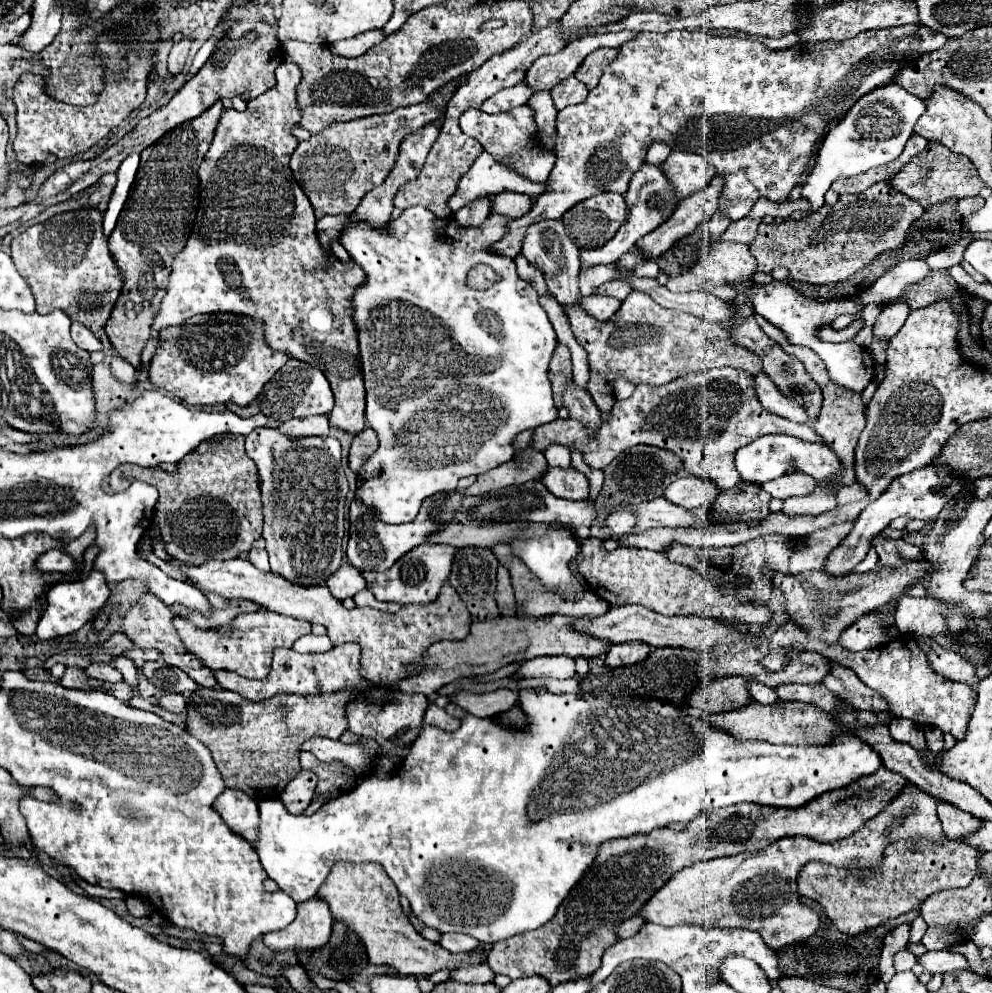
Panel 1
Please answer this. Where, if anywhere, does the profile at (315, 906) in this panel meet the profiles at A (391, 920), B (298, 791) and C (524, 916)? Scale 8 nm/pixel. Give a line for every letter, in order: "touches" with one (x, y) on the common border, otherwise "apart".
A: touches (328, 905)
B: apart
C: touches (307, 900)

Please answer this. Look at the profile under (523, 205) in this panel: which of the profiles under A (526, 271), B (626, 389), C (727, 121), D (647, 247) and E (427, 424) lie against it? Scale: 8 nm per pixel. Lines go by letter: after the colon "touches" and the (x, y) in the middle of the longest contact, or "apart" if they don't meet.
A: apart
B: apart
C: touches (527, 213)
D: apart
E: touches (502, 214)

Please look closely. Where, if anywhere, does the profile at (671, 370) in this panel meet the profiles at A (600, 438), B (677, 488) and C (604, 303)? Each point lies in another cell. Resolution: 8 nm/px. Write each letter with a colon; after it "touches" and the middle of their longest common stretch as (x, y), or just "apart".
A: touches (696, 372)
B: apart
C: touches (593, 315)

